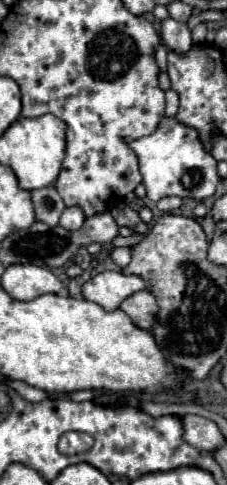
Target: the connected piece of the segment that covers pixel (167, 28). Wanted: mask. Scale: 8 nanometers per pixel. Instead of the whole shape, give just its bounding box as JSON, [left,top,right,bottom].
[161,18,193,54]

